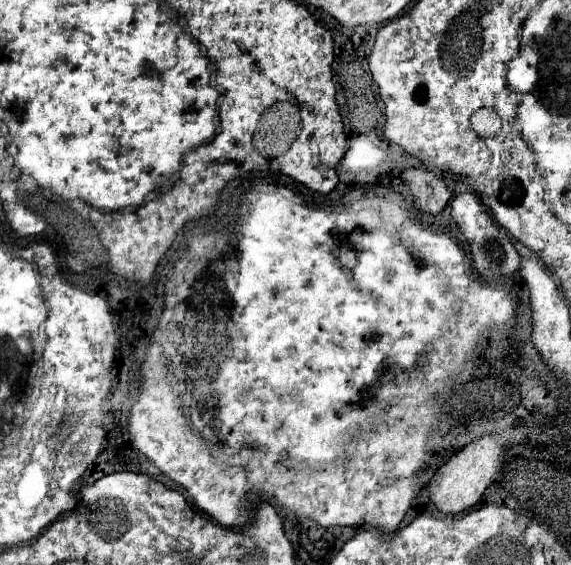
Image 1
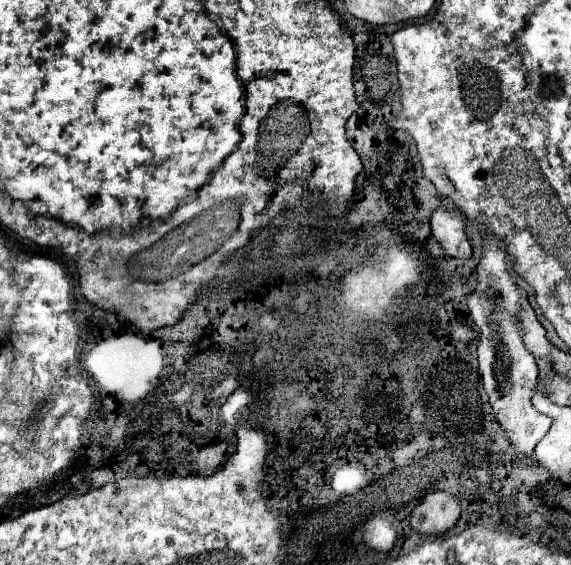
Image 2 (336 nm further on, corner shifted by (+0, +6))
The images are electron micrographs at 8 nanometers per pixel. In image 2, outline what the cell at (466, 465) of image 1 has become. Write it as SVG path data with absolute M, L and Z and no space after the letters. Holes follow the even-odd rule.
M438 491L438 493L426 495L424 501L412 511L410 525L418 533L440 535L452 529L458 517L460 517L458 501L452 495Z

